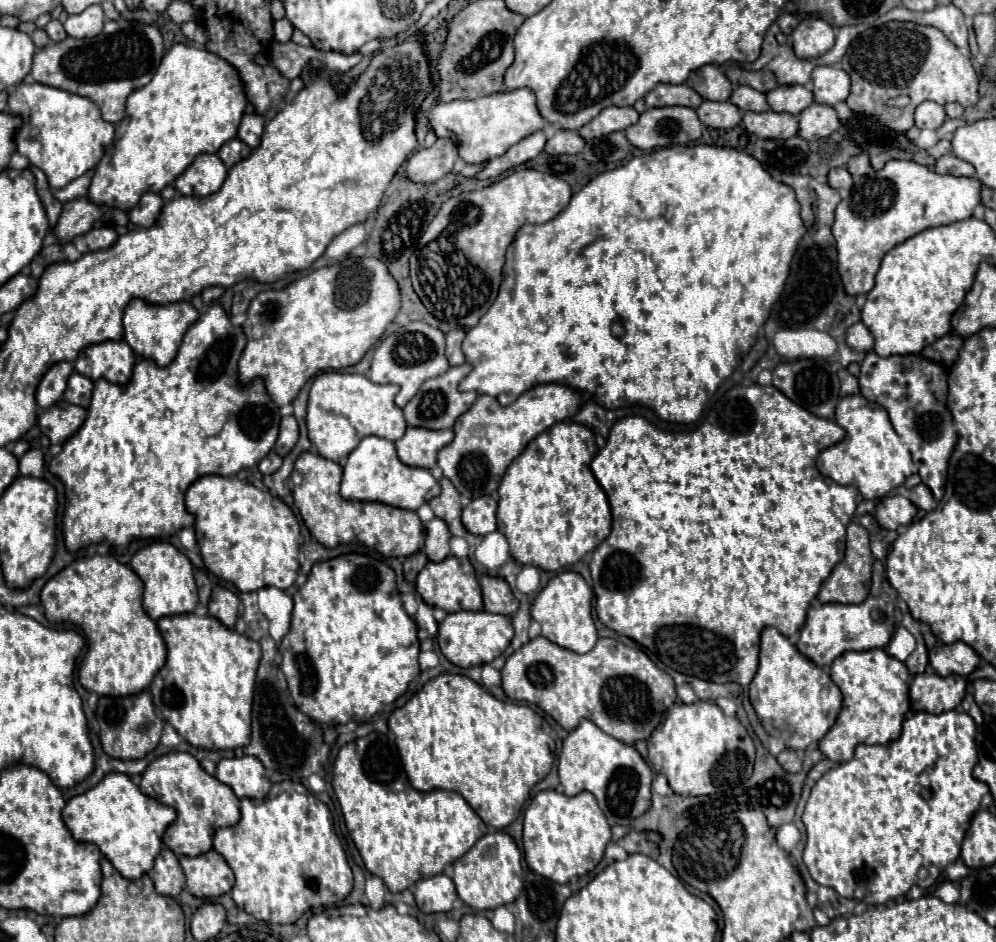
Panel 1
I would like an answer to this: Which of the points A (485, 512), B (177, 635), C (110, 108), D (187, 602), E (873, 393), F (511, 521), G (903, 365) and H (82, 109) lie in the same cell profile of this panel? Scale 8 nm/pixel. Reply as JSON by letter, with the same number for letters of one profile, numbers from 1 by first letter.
{"A":1,"B":2,"C":3,"D":4,"E":5,"F":6,"G":5,"H":7}

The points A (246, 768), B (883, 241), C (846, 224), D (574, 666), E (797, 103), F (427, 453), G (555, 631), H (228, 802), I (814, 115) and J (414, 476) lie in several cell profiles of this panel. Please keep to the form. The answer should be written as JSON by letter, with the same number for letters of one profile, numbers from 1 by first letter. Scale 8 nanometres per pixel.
{"A":1,"B":2,"C":2,"D":3,"E":4,"F":5,"G":6,"H":7,"I":8,"J":9}

